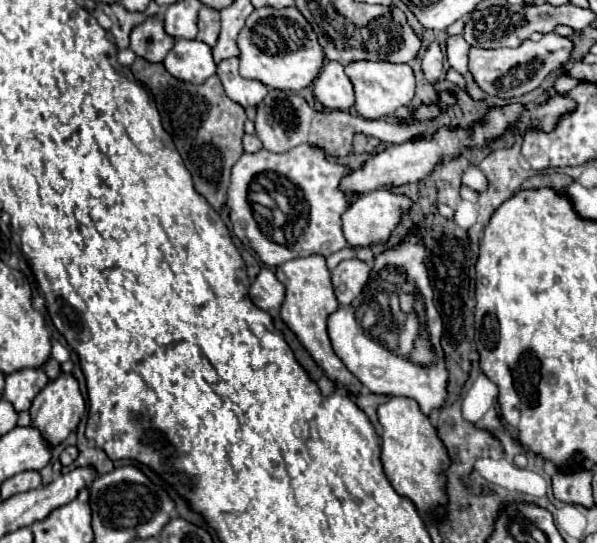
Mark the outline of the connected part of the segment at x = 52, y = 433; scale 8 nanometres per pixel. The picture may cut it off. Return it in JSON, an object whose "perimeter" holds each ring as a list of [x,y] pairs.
{"perimeter":[[[61,374],[55,382],[49,382],[31,402],[29,408],[29,416],[31,416],[31,426],[39,430],[39,434],[43,436],[43,440],[49,446],[57,446],[61,444],[79,424],[79,420],[85,414],[85,400],[79,392],[79,384],[71,374]]]}

